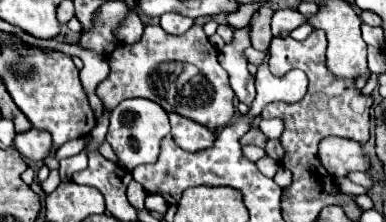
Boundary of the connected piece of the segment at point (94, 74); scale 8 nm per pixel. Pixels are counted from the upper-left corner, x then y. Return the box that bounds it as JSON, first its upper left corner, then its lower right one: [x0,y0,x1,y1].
[67,44,109,118]

